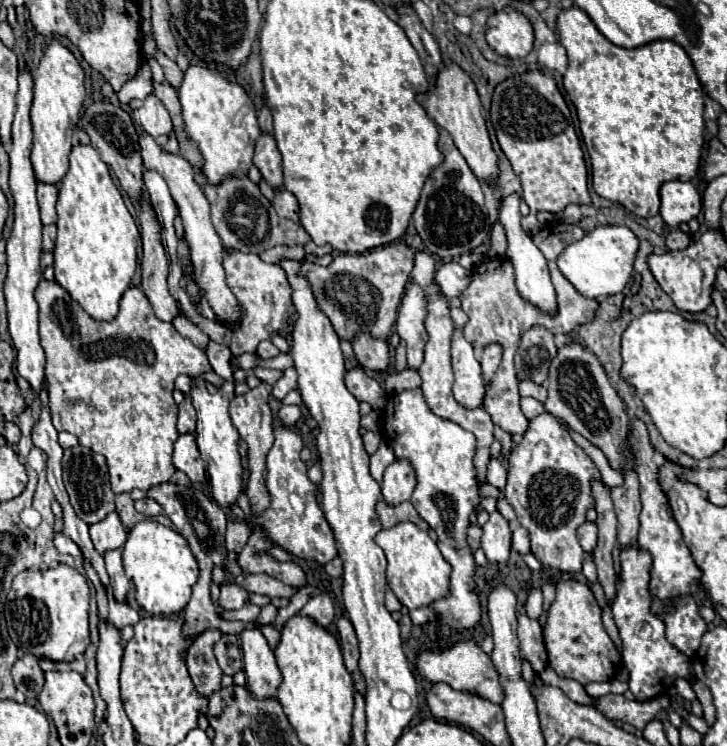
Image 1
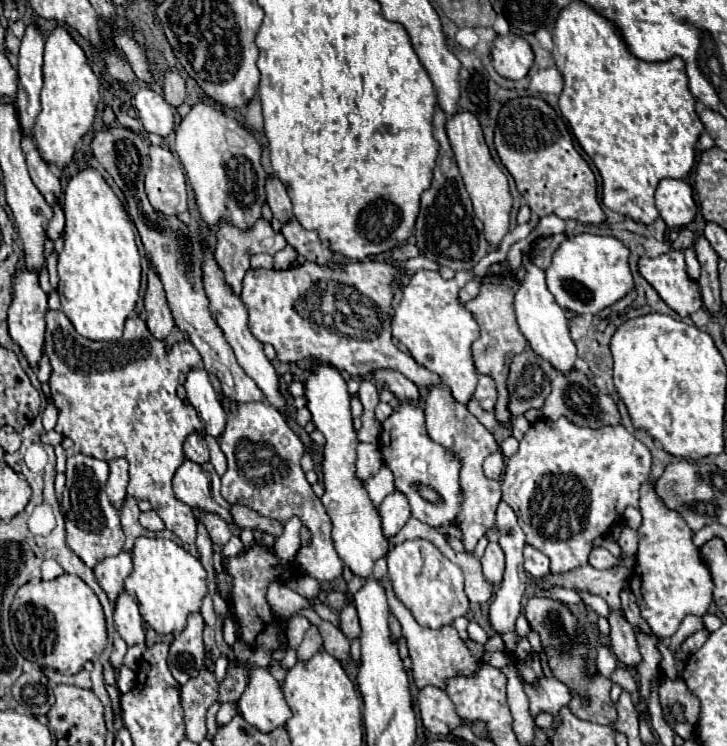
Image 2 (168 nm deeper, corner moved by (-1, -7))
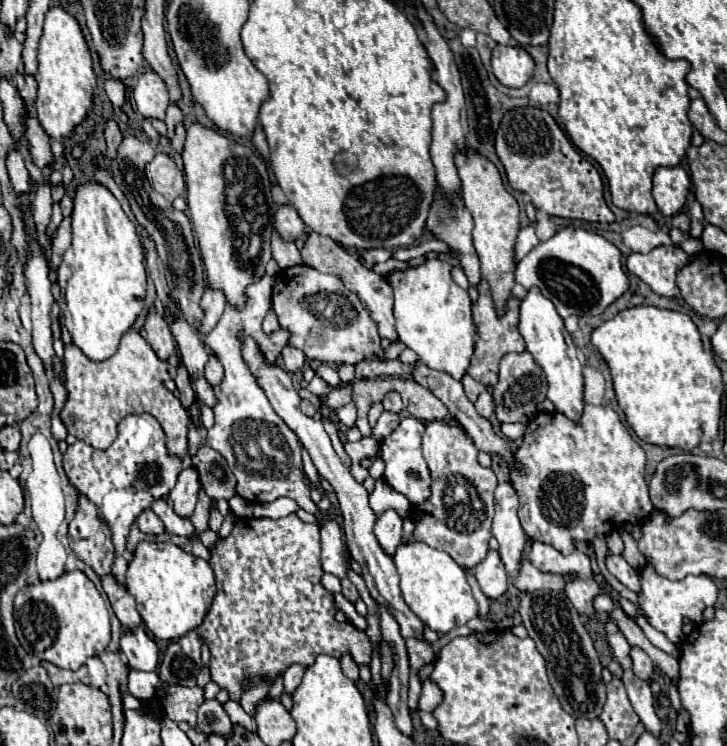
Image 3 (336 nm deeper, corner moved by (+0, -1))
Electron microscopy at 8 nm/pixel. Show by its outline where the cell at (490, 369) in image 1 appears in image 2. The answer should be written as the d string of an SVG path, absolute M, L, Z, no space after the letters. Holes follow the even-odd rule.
M479 376L479 384L477 384L473 396L477 398L477 402L481 404L483 410L493 412L495 400L497 400L497 390L495 390L493 378L491 378L491 376Z

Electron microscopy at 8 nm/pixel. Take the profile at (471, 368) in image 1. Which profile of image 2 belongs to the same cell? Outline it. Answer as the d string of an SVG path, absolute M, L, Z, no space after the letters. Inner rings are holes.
M534 216L526 224L517 225L514 230L504 236L497 250L489 247L487 256L471 272L457 272L453 280L443 280L441 274L435 270L421 270L415 276L411 276L409 282L403 286L401 304L391 318L391 334L401 344L407 346L411 356L421 366L439 374L443 382L453 390L455 400L461 404L467 404L467 400L473 396L477 386L479 374L475 372L475 364L471 358L471 344L479 336L479 324L475 322L473 314L459 302L459 290L473 276L485 276L489 264L505 261L511 246L526 238L538 221L539 218Z

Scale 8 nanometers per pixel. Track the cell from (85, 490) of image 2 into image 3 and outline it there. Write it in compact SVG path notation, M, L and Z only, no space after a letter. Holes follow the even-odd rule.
M78 494L78 508L68 526L68 544L74 554L94 568L98 576L108 574L116 558L112 532L98 516L98 506Z

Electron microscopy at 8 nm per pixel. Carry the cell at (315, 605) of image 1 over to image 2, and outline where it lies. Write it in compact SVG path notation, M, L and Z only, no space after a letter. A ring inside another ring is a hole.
M311 626L311 628L307 630L303 642L301 642L299 648L297 648L297 660L307 662L307 660L311 660L311 656L313 656L315 652L321 652L321 650L323 650L321 634L319 634L317 626Z

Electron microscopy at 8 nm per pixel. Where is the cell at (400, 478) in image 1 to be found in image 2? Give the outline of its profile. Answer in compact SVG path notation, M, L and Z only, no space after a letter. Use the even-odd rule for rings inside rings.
M393 492L379 506L379 516L381 516L381 526L383 526L385 538L393 538L407 524L409 516L411 516L407 498L399 492Z

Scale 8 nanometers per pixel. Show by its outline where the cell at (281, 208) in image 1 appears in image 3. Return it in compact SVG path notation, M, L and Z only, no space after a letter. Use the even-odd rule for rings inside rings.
M308 232L308 238L302 246L302 260L306 266L312 266L320 272L328 272L328 274L336 274L342 278L344 286L348 286L348 290L352 290L354 294L358 294L358 298L362 300L362 304L366 306L366 310L370 312L370 316L378 322L380 328L380 336L382 338L392 338L394 342L398 340L396 330L394 330L394 318L392 318L392 306L394 306L394 290L388 284L388 280L382 274L376 274L374 270L366 268L358 258L354 258L352 254L348 254L342 246L338 246L332 238L322 236L318 232Z

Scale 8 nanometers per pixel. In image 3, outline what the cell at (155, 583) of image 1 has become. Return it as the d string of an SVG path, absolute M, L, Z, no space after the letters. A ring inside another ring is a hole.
M138 542L134 558L126 570L126 588L136 598L138 612L146 628L164 640L180 638L200 626L216 594L210 564L168 542Z

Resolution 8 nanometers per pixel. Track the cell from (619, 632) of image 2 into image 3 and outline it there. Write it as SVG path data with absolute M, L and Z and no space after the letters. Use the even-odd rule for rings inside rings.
M638 646L630 648L630 658L632 658L632 672L640 678L640 680L648 680L654 668L654 662L648 658L648 654L644 650L640 650Z

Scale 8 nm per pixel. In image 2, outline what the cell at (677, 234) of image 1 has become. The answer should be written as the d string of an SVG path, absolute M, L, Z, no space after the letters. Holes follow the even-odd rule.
M681 228L681 230L679 230L679 234L677 234L677 238L673 240L673 248L675 248L675 250L691 248L693 240L695 240L695 234L693 234L689 228Z

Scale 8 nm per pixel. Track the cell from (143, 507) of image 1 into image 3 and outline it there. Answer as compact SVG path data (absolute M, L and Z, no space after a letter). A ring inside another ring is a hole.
M144 510L138 520L136 520L138 528L144 532L144 534L162 534L164 532L164 524L162 520L152 512L152 510Z

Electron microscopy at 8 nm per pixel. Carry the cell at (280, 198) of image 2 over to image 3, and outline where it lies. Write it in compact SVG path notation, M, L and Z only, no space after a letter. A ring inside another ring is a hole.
M280 204L278 206L276 216L274 216L274 226L276 226L278 234L290 242L294 242L306 230L304 222L300 220L300 216L292 204Z

